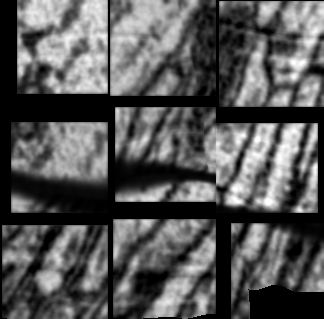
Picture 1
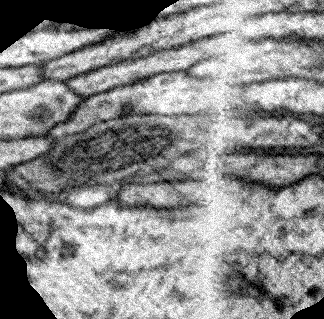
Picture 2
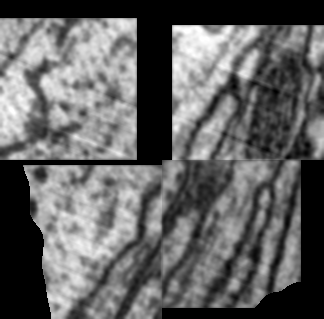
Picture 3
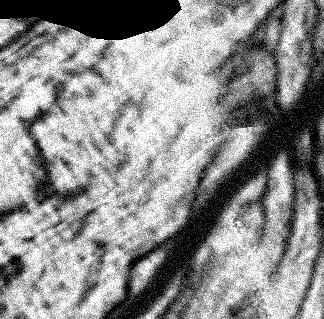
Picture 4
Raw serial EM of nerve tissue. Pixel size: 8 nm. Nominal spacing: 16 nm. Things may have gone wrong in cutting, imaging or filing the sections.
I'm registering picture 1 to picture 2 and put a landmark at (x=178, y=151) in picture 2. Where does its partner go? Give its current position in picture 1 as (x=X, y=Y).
(x=181, y=147)

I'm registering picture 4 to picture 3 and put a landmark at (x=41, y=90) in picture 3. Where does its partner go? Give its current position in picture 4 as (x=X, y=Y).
(x=38, y=142)

